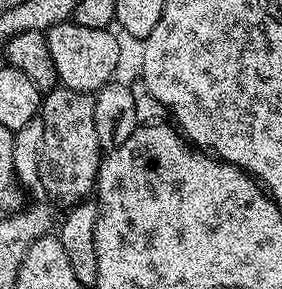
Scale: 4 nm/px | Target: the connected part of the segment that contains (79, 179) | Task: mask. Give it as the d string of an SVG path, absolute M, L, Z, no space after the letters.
M65 85L47 90L40 102L38 116L44 126L42 147L38 155L38 185L49 193L47 196L57 206L75 207L81 201L91 198L96 188L102 150L98 143L98 131L94 131L95 102L93 94L74 91Z

